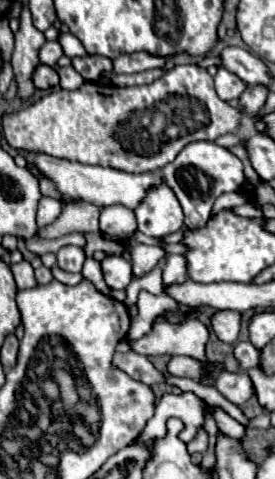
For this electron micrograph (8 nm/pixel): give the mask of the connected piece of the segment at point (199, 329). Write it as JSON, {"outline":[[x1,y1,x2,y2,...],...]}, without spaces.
{"outline":[[184,321,178,325,172,323,154,323,152,331,148,335,144,335,142,339,136,341,128,341,130,349,134,349,140,355,146,357,154,357,154,355,188,355,188,357,196,357,196,359,206,359,204,347,208,341,208,329,206,325,202,325,200,321]]}

